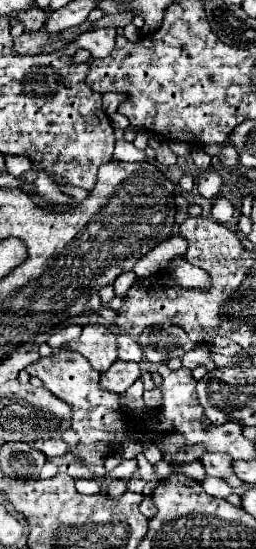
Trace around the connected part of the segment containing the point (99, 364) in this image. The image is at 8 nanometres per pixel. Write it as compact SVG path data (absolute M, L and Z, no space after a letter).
M98 324L84 326L80 338L64 344L62 348L74 350L74 352L80 352L82 356L86 356L90 366L94 370L98 370L100 374L106 372L118 360L116 334L110 332L110 328L98 326Z

